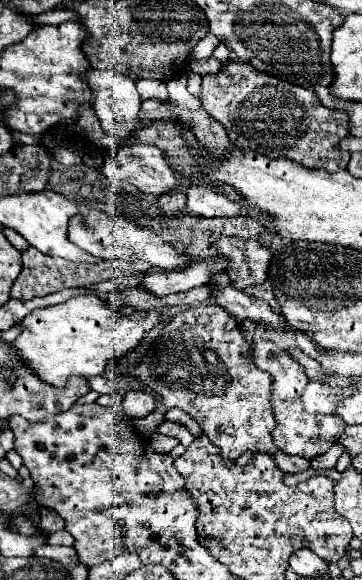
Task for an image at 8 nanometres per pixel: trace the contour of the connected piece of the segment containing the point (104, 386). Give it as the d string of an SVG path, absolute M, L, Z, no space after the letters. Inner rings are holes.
M99 375L99 377L91 377L91 379L89 379L89 389L97 391L99 395L111 395L111 393L115 391L113 385L111 385L103 375Z

